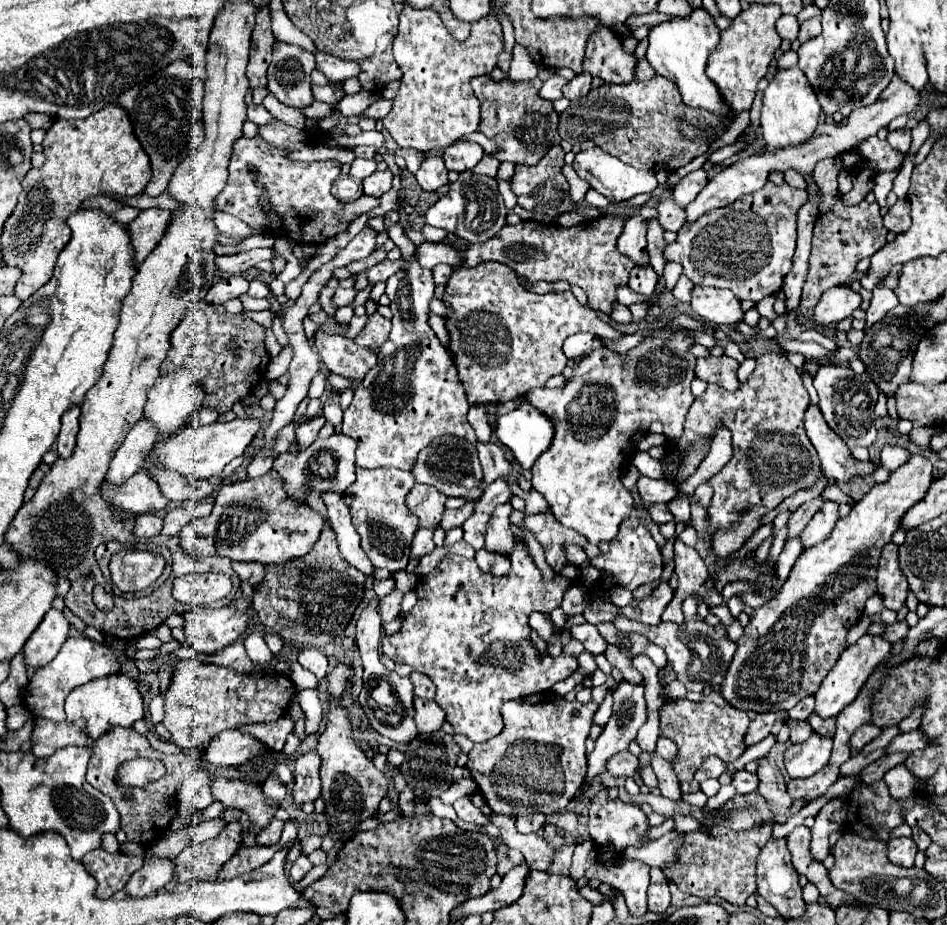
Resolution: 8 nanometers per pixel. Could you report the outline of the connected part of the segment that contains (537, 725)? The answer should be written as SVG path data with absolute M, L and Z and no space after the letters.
M555 692L531 694L525 698L509 700L501 706L501 716L505 724L503 730L495 738L483 744L475 744L467 754L467 768L471 772L471 778L479 786L479 792L483 794L493 814L553 814L561 812L565 804L569 804L573 796L577 796L577 788L581 788L581 780L585 780L585 740L589 736L589 728L593 724L597 708L599 704L593 700L587 704L567 702Z

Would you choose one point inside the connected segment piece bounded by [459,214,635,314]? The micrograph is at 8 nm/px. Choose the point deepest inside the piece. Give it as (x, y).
(586, 254)

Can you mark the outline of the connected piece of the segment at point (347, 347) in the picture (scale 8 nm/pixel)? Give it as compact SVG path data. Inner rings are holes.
M317 330L315 348L329 372L349 380L363 380L365 374L377 366L377 354L371 348L355 344L347 336L329 336Z

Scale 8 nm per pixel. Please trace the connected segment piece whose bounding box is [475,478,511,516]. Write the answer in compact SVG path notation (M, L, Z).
M499 478L485 488L481 502L475 506L477 508L475 516L487 516L489 510L485 510L485 508L495 508L495 504L503 504L503 502L509 502L509 500L511 500L509 498L509 488L505 486L503 478Z

